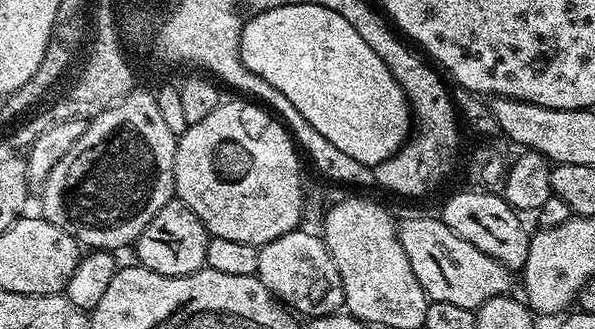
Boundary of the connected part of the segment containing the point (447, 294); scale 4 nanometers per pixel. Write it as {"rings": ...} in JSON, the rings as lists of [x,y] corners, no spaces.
{"rings":[[[437,216],[410,217],[401,222],[398,242],[404,247],[404,255],[408,255],[408,263],[412,263],[412,271],[430,301],[453,303],[476,311],[488,299],[505,297],[511,292],[511,270],[492,259],[492,255],[484,255],[480,247],[472,247],[468,239],[460,239]]]}

